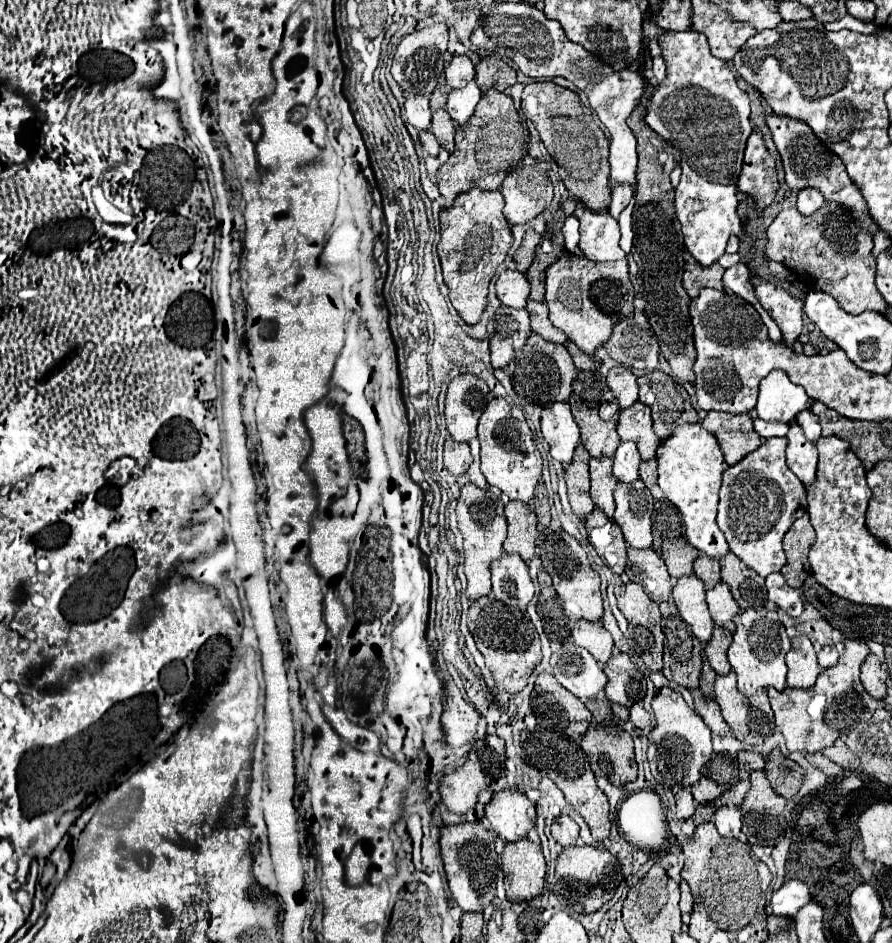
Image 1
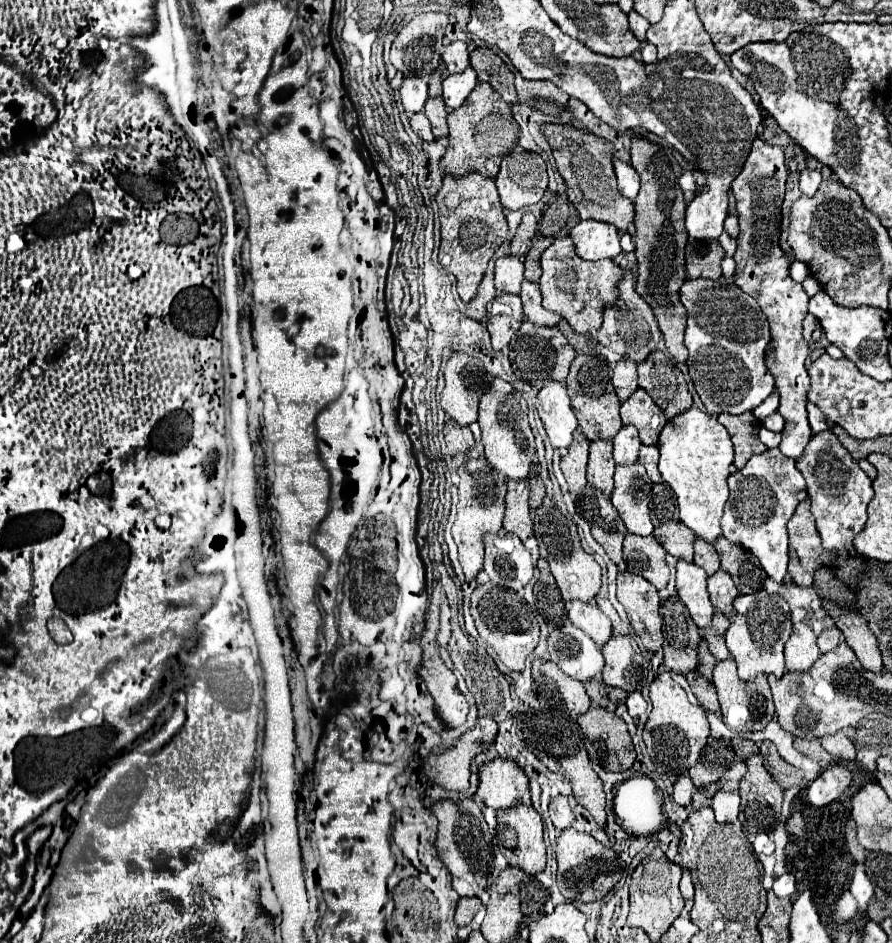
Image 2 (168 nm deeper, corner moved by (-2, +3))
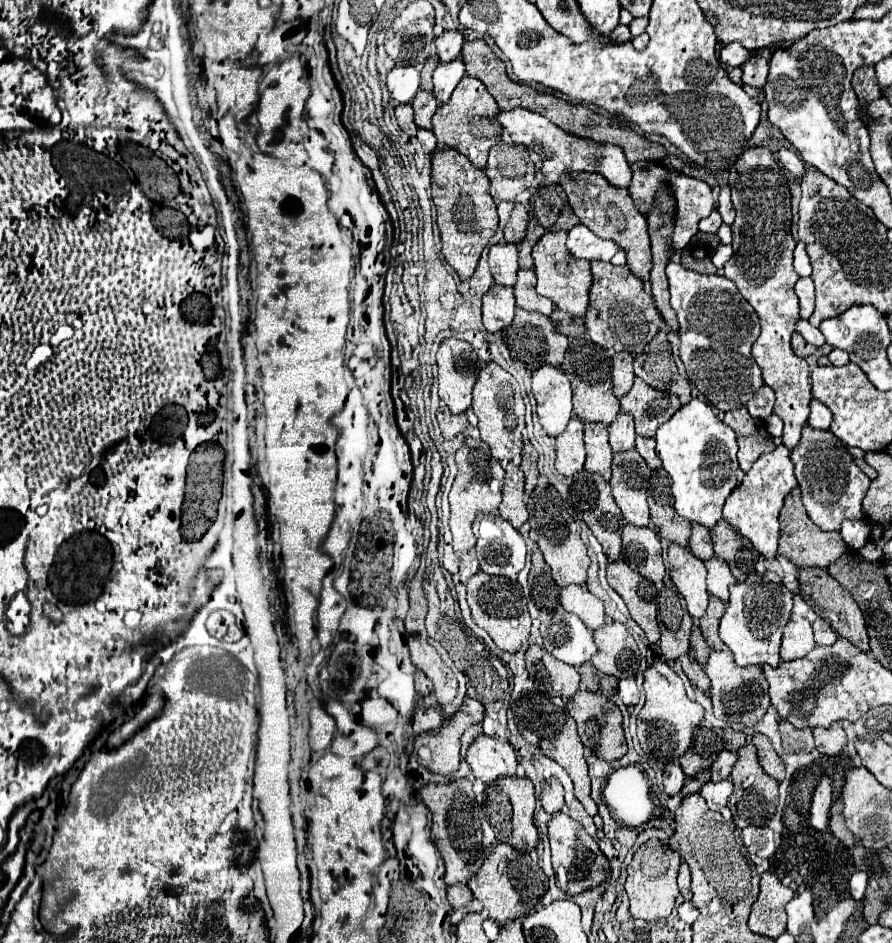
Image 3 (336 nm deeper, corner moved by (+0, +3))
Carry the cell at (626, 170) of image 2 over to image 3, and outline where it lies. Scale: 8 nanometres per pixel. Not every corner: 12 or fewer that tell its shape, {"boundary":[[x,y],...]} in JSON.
{"boundary":[[523,107],[497,121],[513,143],[539,157],[541,173],[599,173],[613,187],[631,181],[615,145],[599,145]]}

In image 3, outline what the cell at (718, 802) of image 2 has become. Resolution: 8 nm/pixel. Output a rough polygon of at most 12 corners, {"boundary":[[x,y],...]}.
{"boundary":[[709,781],[701,795],[711,811],[723,811],[731,781]]}

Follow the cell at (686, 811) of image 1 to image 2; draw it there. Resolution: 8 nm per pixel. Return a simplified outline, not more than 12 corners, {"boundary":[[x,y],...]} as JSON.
{"boundary":[[679,777],[673,785],[673,801],[691,805],[697,793],[691,777]]}

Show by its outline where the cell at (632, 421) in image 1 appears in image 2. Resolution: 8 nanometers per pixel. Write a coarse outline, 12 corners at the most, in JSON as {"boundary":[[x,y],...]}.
{"boundary":[[643,389],[621,405],[623,425],[637,427],[643,445],[657,445],[667,423]]}

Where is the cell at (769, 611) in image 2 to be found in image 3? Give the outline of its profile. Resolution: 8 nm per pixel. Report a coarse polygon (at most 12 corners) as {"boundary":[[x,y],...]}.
{"boundary":[[777,573],[731,585],[719,637],[741,667],[777,667],[793,607]]}

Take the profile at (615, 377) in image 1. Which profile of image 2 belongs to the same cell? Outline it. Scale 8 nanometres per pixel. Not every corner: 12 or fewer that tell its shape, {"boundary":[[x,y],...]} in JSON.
{"boundary":[[621,359],[613,369],[619,401],[637,391],[637,365]]}

